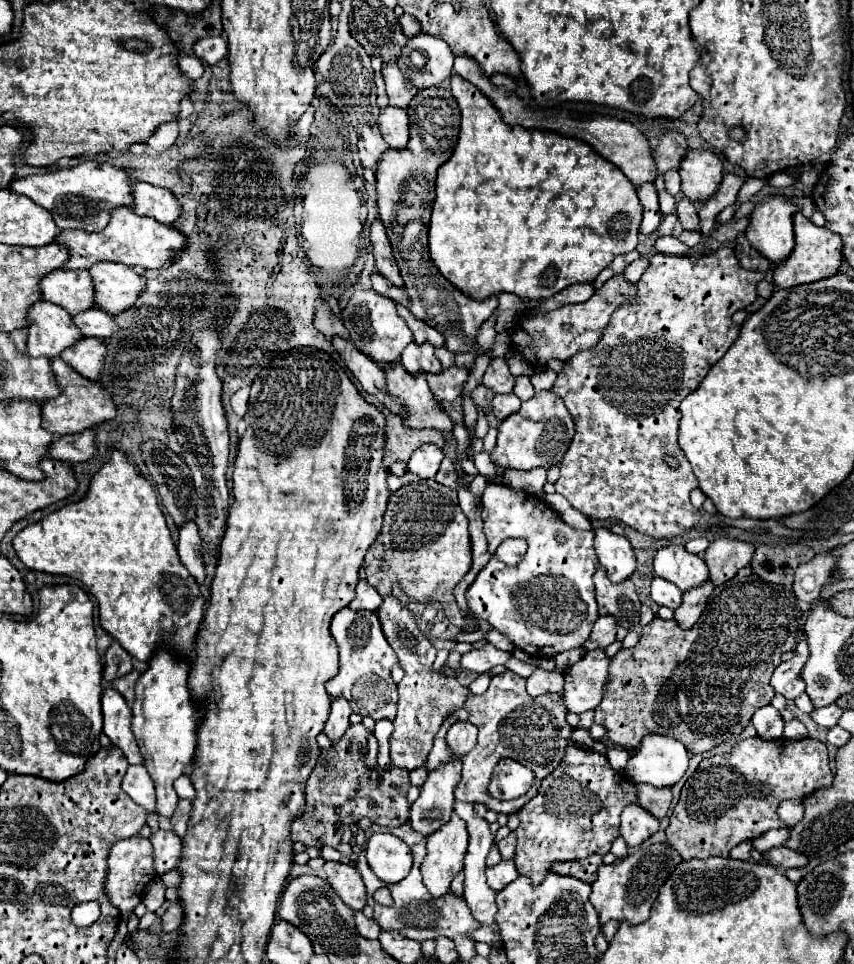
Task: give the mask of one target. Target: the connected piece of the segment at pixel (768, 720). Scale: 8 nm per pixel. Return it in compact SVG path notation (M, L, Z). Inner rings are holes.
M771 704L761 708L759 712L753 714L753 720L751 720L757 728L757 734L763 738L763 740L777 740L783 736L783 728L785 728L785 720L781 718L779 710L773 708Z

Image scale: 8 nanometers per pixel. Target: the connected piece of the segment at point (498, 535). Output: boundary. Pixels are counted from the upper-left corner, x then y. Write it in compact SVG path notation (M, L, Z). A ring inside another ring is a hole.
M489 484L485 488L481 508L491 560L465 592L469 610L479 620L493 624L493 628L533 658L581 648L599 616L593 588L597 566L593 530L577 532L569 528L547 502L503 484ZM557 534L563 534L565 542ZM507 538L523 538L529 544L525 558L515 566L507 566L495 558L497 546Z

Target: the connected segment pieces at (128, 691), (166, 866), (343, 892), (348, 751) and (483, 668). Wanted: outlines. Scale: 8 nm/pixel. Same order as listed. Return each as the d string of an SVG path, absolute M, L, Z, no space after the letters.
M133 670L133 672L129 672L127 676L121 676L121 678L115 678L113 682L111 682L111 686L117 690L117 692L121 692L121 696L127 700L127 704L131 706L133 704L133 700L135 700L135 682L137 682L137 678L139 678L139 672L137 670Z
M157 830L149 840L155 850L155 870L159 876L179 864L181 856L183 856L181 838L177 838L173 832Z
M325 862L327 882L337 892L337 896L353 910L361 910L367 902L365 884L359 876L359 870L353 864L343 862Z
M351 724L341 740L333 742L329 750L321 750L305 788L305 812L291 824L293 842L315 848L331 846L343 856L349 856L353 854L349 832L361 818L369 818L373 824L387 828L397 828L409 820L409 772L395 768L395 764L391 764L389 770L383 770L381 766L367 768L367 752L363 752L367 738L369 730L363 724Z
M485 644L479 650L471 650L471 652L463 654L459 664L461 664L463 670L471 670L471 672L483 674L483 672L489 672L495 666L503 666L511 656L513 656L511 652L503 652L503 650L497 650L491 644Z

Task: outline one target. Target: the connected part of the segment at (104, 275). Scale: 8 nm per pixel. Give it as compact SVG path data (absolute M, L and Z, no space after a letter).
M99 262L89 268L95 284L95 308L115 316L133 306L143 292L143 276L123 264Z

